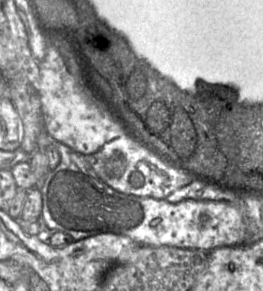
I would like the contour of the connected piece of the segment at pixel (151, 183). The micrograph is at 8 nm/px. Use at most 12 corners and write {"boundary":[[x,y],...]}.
{"boundary":[[125,134],[86,156],[114,190],[165,199],[197,177]]}

